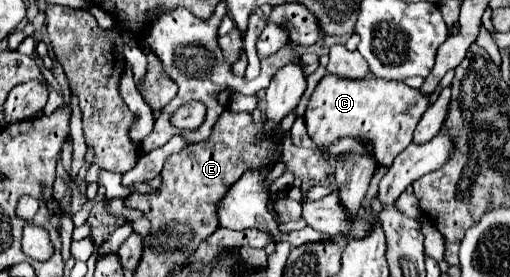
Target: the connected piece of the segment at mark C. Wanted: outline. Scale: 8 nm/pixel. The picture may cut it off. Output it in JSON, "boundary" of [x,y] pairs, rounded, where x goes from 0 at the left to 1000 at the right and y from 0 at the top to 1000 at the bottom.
{"boundary":[[[639,267],[612,332],[596,419],[604,491],[627,534],[627,556],[647,599],[659,592],[659,570],[635,549],[635,534],[663,513],[667,498],[702,498],[722,513],[741,585],[769,585],[776,556],[784,556],[784,542],[808,513],[808,477],[839,383],[843,339],[827,339],[820,318],[804,318],[792,296],[765,296],[737,274],[682,289]]]}

